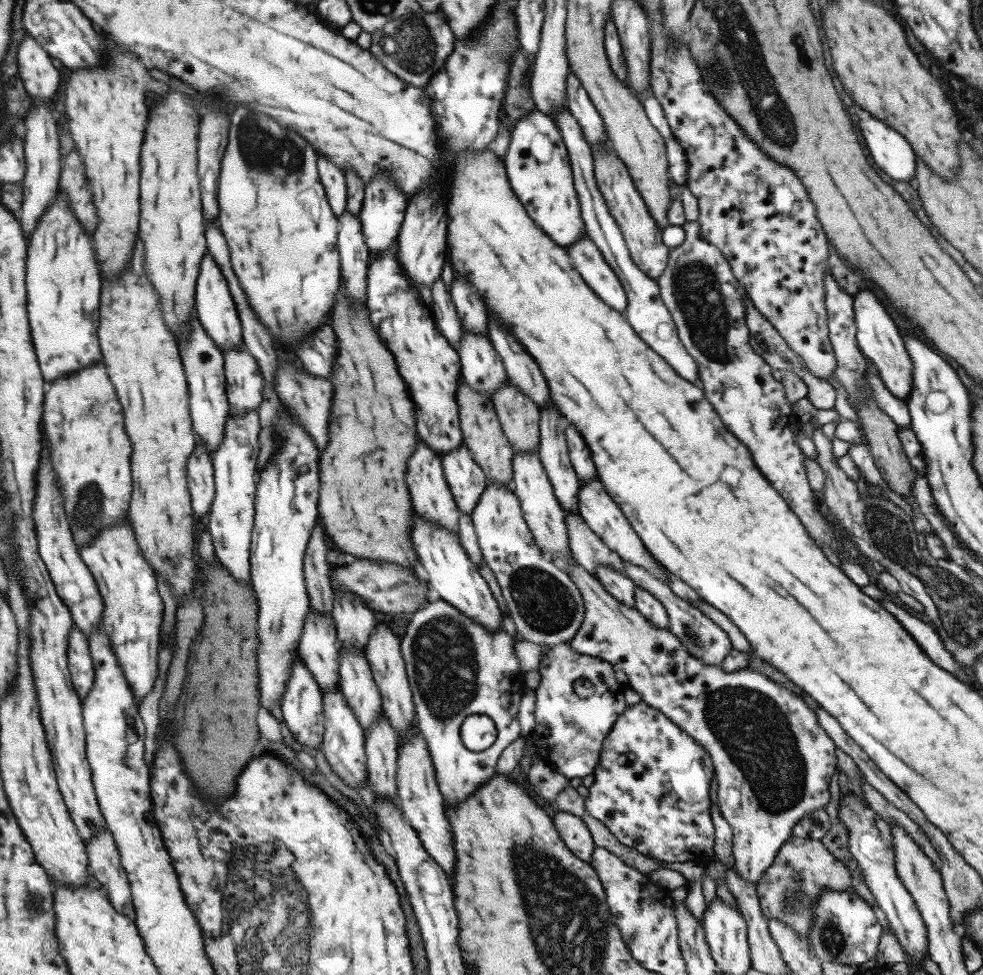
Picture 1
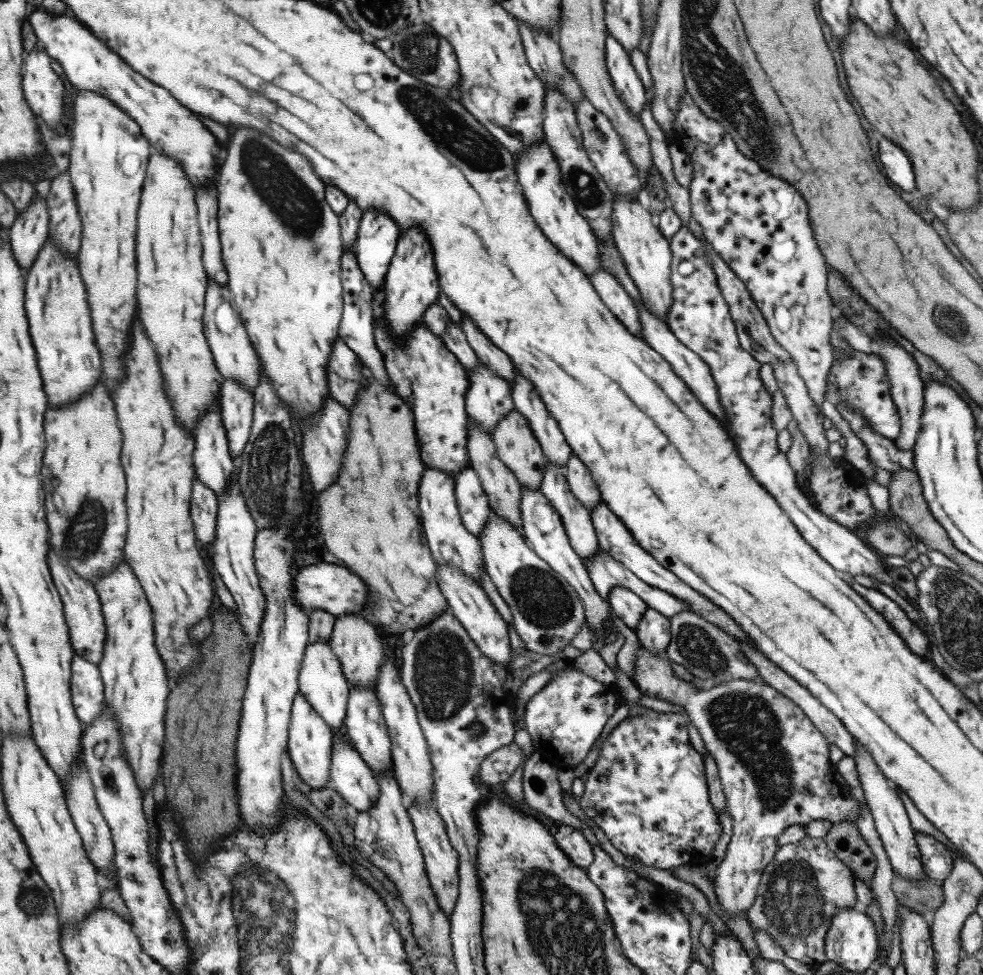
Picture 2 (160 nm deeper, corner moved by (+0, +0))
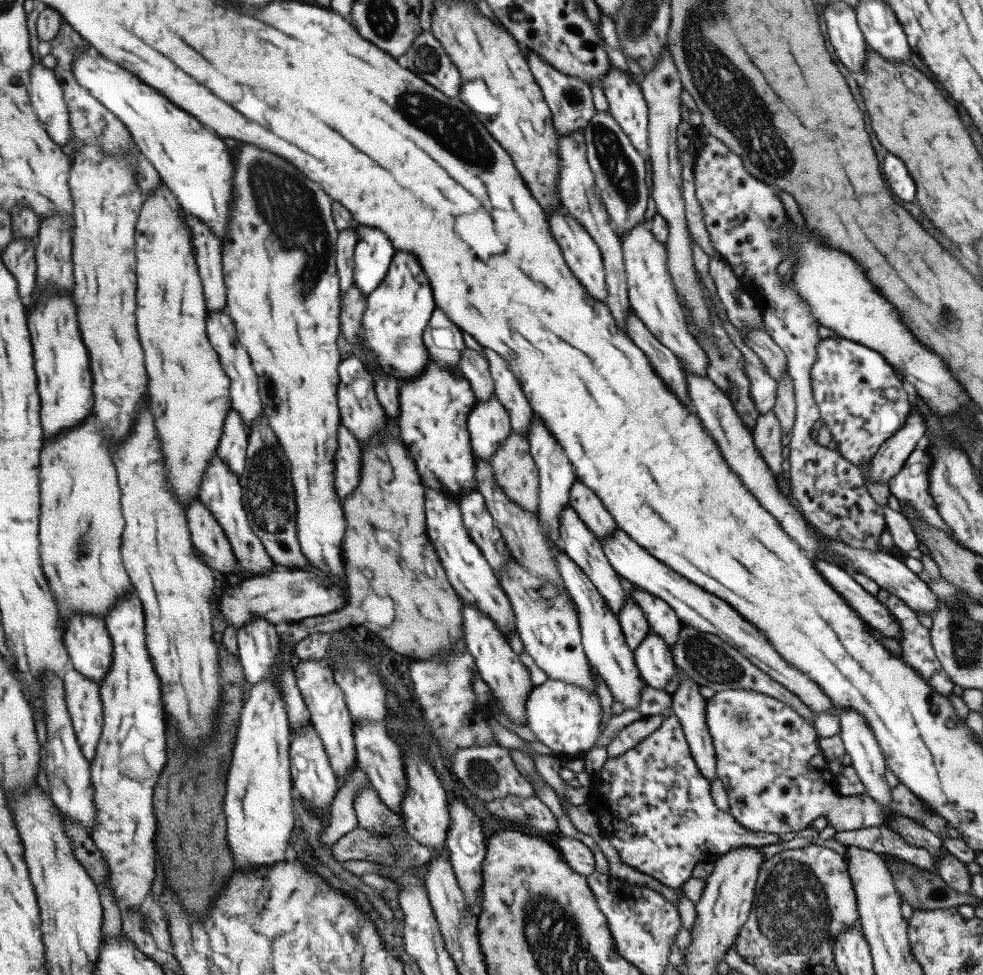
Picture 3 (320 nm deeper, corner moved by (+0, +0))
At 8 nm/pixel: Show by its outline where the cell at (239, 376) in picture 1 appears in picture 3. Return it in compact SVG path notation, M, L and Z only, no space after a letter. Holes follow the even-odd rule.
M232 408L228 414L228 420L226 420L224 438L221 439L217 453L239 477L247 470L249 441L250 433L245 428L243 417Z

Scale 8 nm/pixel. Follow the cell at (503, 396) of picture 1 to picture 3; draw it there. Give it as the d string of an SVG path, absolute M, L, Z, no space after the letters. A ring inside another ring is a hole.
M510 431L489 463L496 485L519 508L533 513L538 501L538 472L528 448L525 436Z

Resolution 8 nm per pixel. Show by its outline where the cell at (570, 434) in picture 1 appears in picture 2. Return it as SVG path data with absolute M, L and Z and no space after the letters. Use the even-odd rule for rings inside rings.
M572 453L563 471L571 494L588 511L600 502L600 494L589 474L589 469Z

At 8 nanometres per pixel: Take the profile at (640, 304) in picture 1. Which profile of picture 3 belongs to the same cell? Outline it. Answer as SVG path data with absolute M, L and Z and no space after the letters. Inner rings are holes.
M682 368L687 383L687 394L692 404L691 409L697 415L705 432L714 440L723 460L727 463L731 472L734 472L741 484L758 500L761 508L764 508L781 526L781 531L797 544L801 551L805 551L811 557L821 557L819 544L815 540L815 533L807 528L802 514L789 502L790 497L782 495L780 488L776 485L776 476L768 469L765 461L755 450L750 431L745 428L742 420L734 411L732 402L726 394L715 386L715 383L706 376L697 376Z

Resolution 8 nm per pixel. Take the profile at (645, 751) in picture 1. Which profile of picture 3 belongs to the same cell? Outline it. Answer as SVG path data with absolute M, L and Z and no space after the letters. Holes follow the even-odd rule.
M672 714L665 717L661 721L657 730L651 732L649 736L646 736L633 748L630 748L613 758L608 758L607 756L606 761L598 772L593 776L586 778L585 782L589 787L588 797L586 798L586 802L589 803L589 810L591 810L591 812L597 817L601 835L605 837L609 841L609 844L611 844L611 846L613 846L618 852L621 862L624 862L627 866L630 866L639 872L645 873L647 876L652 876L659 880L663 886L667 886L667 888L678 890L680 885L688 879L691 869L696 864L714 864L714 861L717 861L721 855L732 848L746 845L763 846L777 844L779 840L779 834L747 830L746 828L743 828L728 812L717 810L717 808L715 808L715 804L713 804L713 800L709 795L710 782L699 772L699 769L691 756L684 734L682 733L681 725L677 718Z

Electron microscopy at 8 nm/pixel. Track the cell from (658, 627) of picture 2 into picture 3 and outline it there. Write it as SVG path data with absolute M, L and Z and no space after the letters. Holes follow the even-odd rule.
M654 630L648 631L639 646L633 650L633 662L644 685L663 691L673 676L672 654Z

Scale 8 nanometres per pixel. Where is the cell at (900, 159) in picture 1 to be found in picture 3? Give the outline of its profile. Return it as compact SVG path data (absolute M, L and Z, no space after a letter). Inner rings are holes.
M887 154L881 162L881 174L887 182L887 186L891 188L891 192L901 198L903 202L911 202L915 196L915 184L911 180L911 176L907 174L905 166L901 160L897 160L895 156Z

